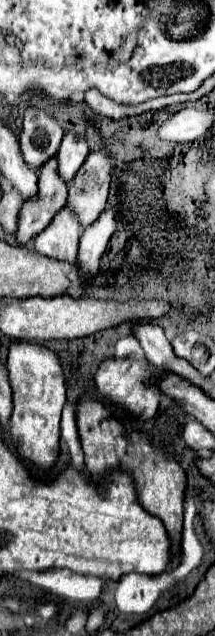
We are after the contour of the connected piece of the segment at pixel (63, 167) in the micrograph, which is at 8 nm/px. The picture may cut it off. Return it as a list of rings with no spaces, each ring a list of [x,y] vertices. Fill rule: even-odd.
[[[67,133],[63,137],[63,143],[57,153],[57,173],[65,183],[71,183],[79,167],[83,165],[85,157],[89,155],[89,145],[83,137],[77,137],[75,133]]]

